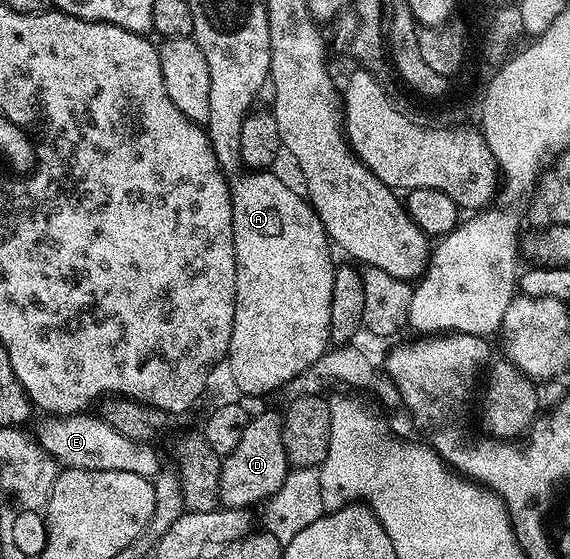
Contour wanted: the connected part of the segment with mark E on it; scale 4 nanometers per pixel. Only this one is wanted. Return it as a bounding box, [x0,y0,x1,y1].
[33,413,161,480]

